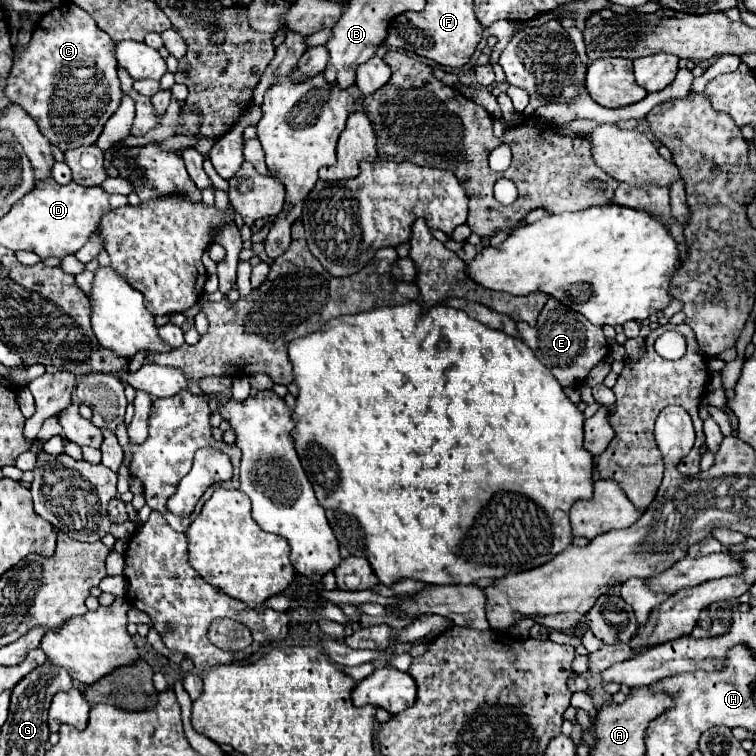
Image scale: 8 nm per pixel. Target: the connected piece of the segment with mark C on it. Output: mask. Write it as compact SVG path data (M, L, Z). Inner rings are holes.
M71 2L63 3L43 15L28 46L14 50L14 66L4 92L10 104L26 110L50 144L62 152L92 146L122 102L114 40L82 8ZM80 88L84 88L84 108L68 108L72 104L68 100L76 100Z

